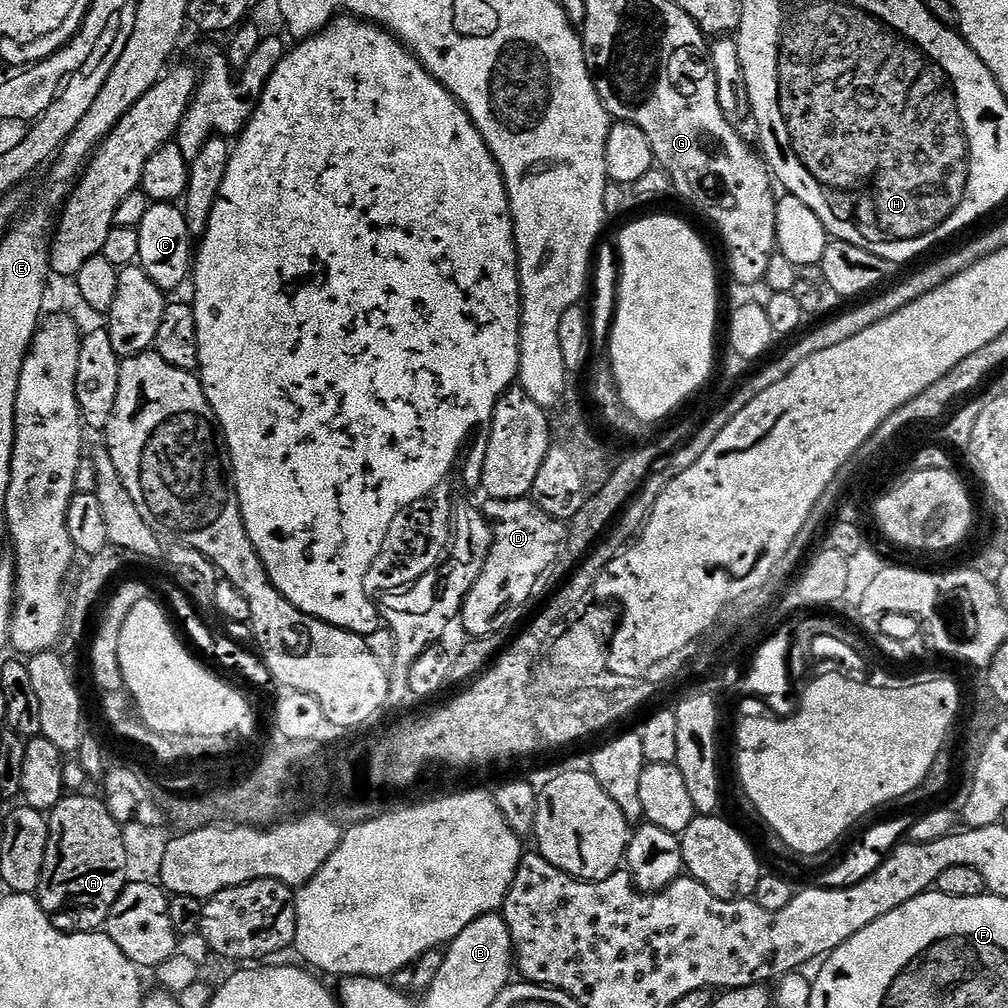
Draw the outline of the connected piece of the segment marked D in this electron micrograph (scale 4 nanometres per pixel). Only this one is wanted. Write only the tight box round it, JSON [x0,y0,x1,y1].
[458,499,566,637]

